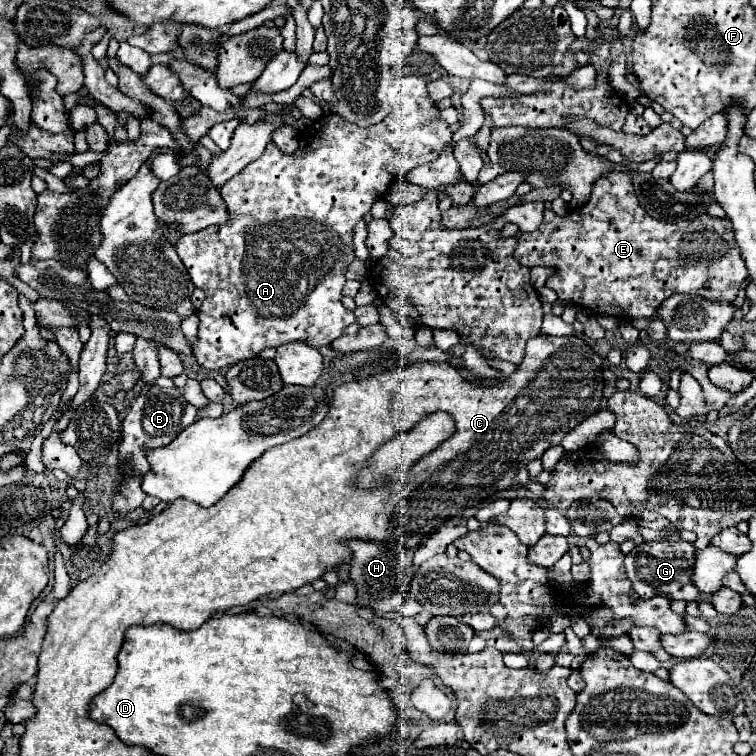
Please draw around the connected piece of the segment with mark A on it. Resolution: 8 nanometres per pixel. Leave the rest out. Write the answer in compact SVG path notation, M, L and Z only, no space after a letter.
M410 76L410 78L402 78L402 92L406 92L398 102L398 106L386 116L386 120L374 124L374 126L368 126L368 128L360 128L356 124L350 124L346 120L342 120L338 114L326 114L322 118L316 120L316 124L310 124L306 130L300 132L298 136L298 150L294 154L284 154L276 148L274 142L270 142L264 150L264 154L250 162L238 176L234 176L230 182L226 182L222 188L220 188L220 194L222 194L222 200L226 204L226 210L228 210L228 222L222 224L222 226L208 226L200 232L194 232L194 234L188 234L188 236L180 236L178 242L176 242L176 250L178 250L178 256L182 258L190 278L192 278L192 284L200 290L204 290L206 294L206 300L202 302L202 306L198 308L198 318L200 318L200 326L198 326L198 340L196 344L192 346L194 350L194 356L198 360L200 366L208 368L208 370L224 370L224 368L230 368L234 366L236 362L240 360L248 360L252 356L256 356L260 350L264 348L278 348L282 344L290 344L290 342L308 342L310 346L314 348L320 348L320 346L328 346L332 340L336 340L338 336L342 336L342 330L350 324L356 322L354 314L350 310L346 310L342 306L342 288L344 288L344 274L346 274L346 268L348 264L354 260L354 246L352 246L352 236L354 236L354 224L358 220L362 220L362 216L366 212L370 212L374 200L378 198L384 198L388 188L392 186L394 180L401 180L418 164L426 164L426 162L432 162L436 160L436 156L442 152L442 148L446 146L446 142L452 138L452 132L448 128L448 124L436 120L438 116L438 106L430 100L428 92L426 92L426 80L424 78L418 78L418 76Z

